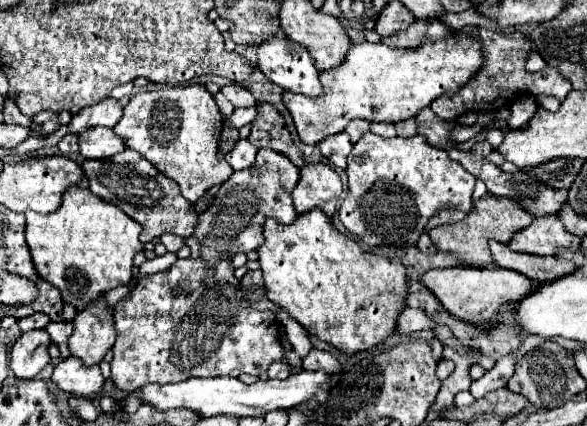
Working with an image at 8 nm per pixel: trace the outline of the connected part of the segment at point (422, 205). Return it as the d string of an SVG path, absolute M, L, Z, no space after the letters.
M367 132L353 146L347 164L349 192L339 208L339 218L343 226L369 248L415 246L429 218L439 210L453 208L465 214L471 212L475 176L469 176L445 150L429 146L421 136L381 138Z

